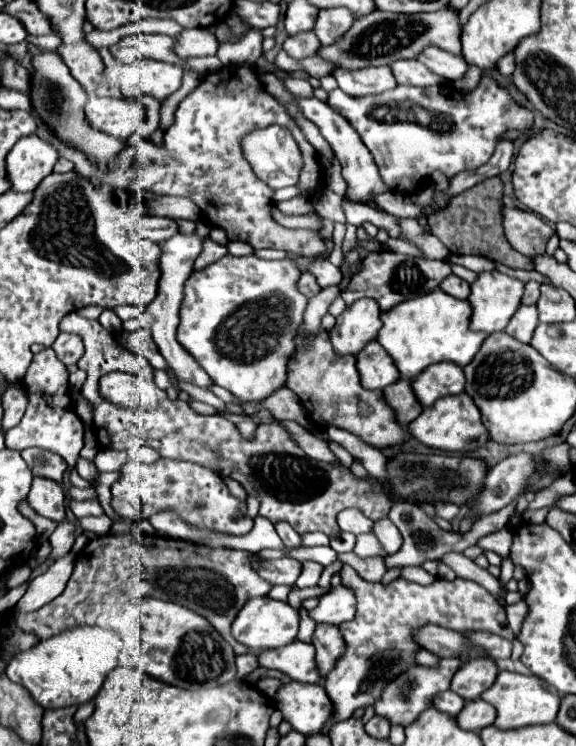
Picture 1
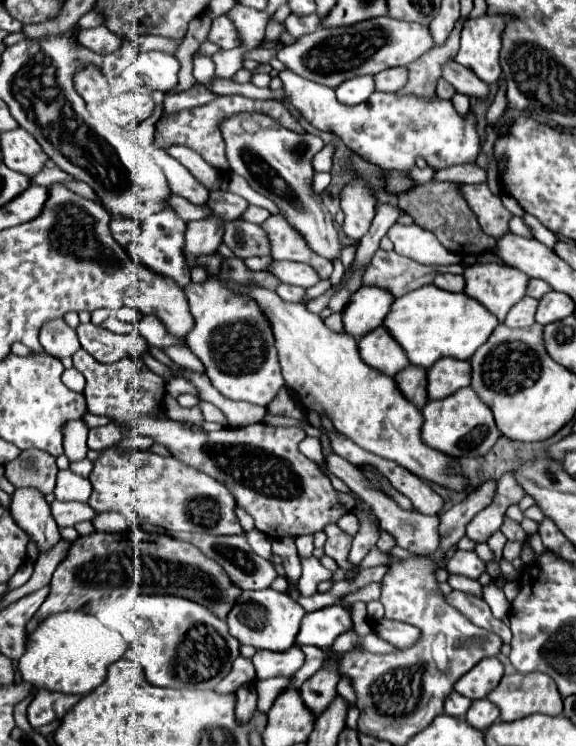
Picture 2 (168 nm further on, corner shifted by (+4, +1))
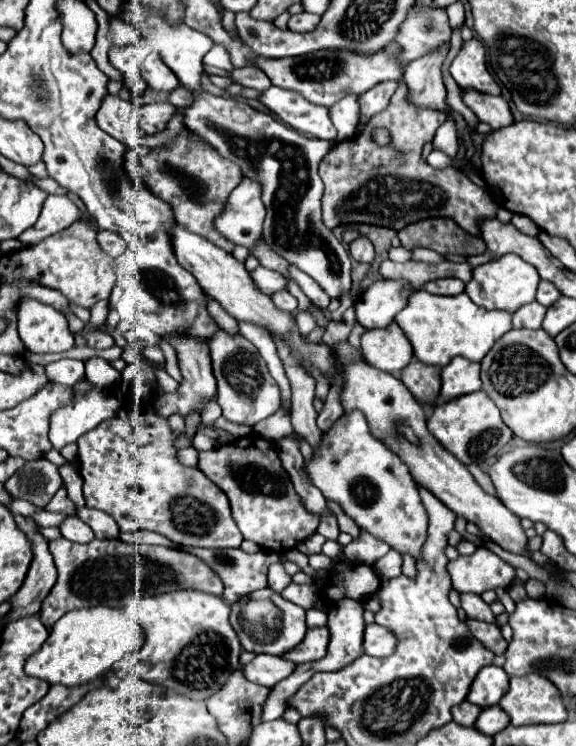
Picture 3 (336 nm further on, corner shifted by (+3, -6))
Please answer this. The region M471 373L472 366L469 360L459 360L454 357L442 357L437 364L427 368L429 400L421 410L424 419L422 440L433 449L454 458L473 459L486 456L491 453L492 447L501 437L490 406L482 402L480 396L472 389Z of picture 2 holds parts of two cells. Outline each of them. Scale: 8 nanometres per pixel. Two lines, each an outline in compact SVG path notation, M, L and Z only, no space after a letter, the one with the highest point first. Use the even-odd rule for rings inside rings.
M442 357L437 364L427 368L429 400L441 400L458 389L471 386L472 366L469 360Z
M472 386L458 389L445 399L428 400L421 411L424 419L422 440L433 449L454 458L473 459L486 456L501 437L490 406L482 402Z

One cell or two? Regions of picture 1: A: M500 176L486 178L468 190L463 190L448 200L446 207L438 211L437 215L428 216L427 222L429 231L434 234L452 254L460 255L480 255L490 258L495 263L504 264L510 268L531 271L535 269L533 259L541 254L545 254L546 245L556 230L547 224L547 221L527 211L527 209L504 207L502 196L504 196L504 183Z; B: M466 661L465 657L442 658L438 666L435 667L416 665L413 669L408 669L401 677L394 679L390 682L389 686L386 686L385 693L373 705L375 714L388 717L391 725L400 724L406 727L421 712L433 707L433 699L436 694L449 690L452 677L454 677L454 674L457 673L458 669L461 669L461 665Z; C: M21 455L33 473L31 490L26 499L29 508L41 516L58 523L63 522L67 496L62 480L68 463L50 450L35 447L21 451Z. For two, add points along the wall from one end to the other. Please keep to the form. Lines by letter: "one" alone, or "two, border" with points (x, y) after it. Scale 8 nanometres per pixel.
A: two, border (503, 206), (502, 225), (507, 241), (520, 253), (532, 259)
B: one
C: two, border (33, 477), (35, 475), (49, 477), (61, 483)

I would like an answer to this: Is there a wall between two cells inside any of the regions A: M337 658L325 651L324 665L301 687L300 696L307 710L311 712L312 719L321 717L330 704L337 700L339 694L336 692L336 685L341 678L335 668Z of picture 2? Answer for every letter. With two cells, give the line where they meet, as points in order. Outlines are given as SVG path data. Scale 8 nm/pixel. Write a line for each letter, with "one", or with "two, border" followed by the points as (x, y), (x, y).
A: one

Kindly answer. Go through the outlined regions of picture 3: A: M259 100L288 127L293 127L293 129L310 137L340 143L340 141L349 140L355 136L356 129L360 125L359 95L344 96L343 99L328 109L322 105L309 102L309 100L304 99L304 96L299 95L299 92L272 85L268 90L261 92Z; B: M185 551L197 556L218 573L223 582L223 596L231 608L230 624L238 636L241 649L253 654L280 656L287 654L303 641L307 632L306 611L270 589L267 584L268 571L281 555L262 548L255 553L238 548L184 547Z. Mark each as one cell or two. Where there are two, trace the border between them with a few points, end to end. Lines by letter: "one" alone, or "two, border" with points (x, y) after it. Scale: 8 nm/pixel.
A: two, border (329, 109), (330, 122), (336, 132), (334, 140)
B: two, border (267, 587), (243, 595), (230, 605)

